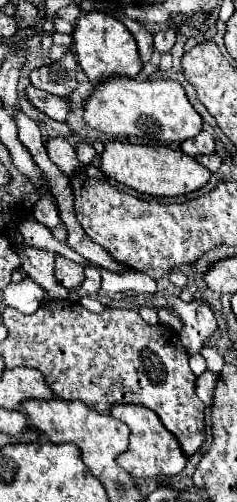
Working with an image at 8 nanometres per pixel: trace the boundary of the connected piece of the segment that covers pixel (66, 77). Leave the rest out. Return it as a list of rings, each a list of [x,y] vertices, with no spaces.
[[[67,53],[63,59],[55,61],[51,65],[33,69],[29,79],[37,89],[43,89],[57,97],[69,97],[77,87],[75,65],[77,65],[77,61],[73,59],[73,53]]]

